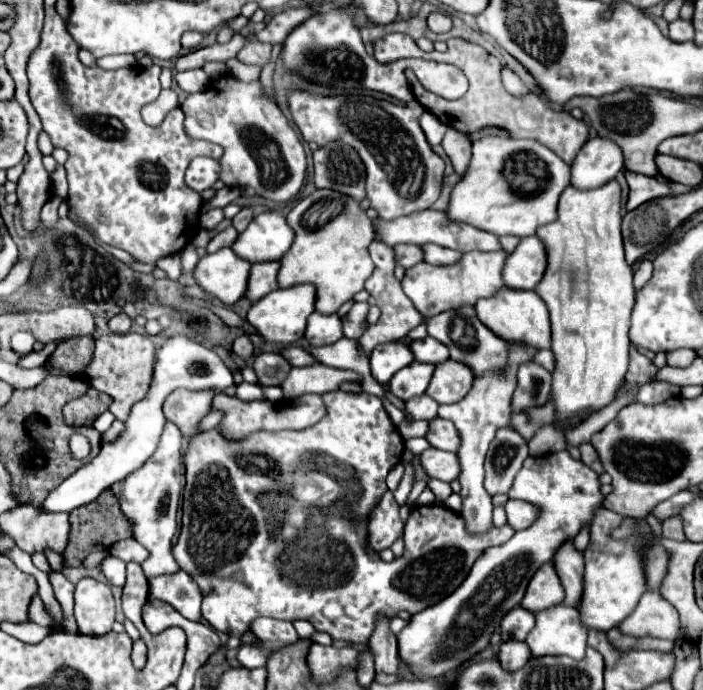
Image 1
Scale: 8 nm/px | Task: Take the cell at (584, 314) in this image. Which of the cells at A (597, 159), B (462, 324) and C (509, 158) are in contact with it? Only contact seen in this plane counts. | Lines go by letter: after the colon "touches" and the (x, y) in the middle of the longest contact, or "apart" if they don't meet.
A: touches (592, 188)
B: apart
C: touches (556, 210)

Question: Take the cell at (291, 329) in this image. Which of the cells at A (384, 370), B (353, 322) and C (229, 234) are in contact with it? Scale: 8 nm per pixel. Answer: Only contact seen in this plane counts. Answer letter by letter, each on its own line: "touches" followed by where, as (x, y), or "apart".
A: apart
B: apart
C: apart

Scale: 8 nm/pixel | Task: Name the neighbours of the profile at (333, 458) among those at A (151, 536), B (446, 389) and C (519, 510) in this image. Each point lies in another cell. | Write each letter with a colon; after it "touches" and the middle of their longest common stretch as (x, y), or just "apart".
A: touches (175, 557)
B: apart
C: touches (511, 526)

